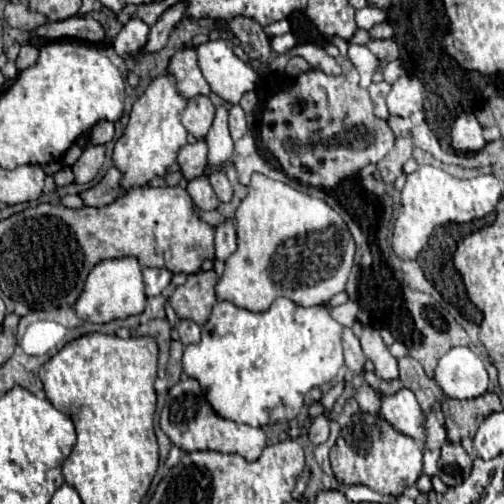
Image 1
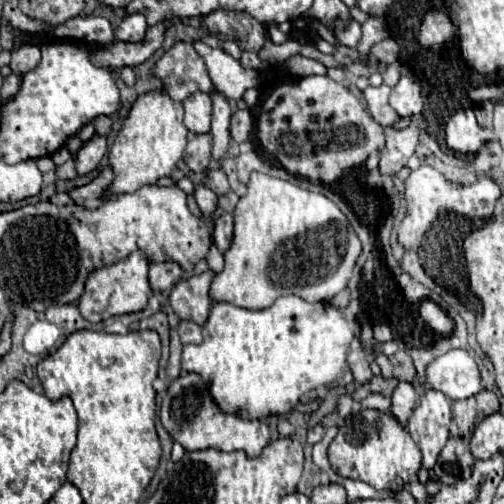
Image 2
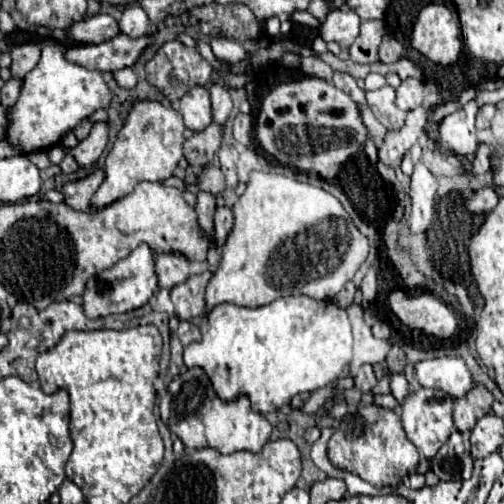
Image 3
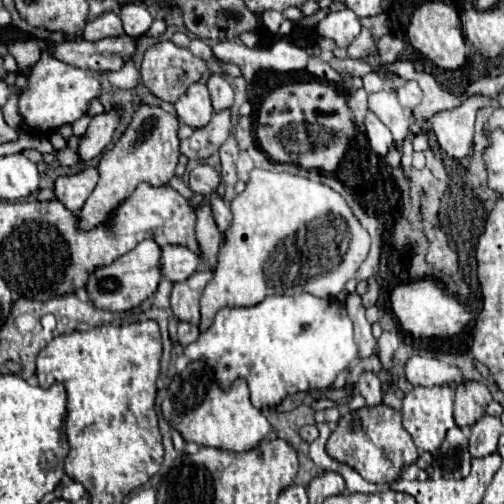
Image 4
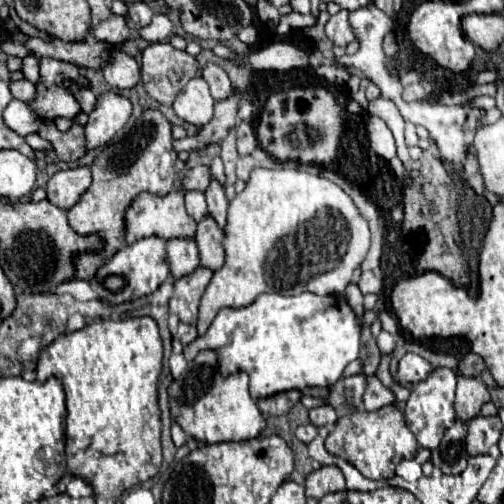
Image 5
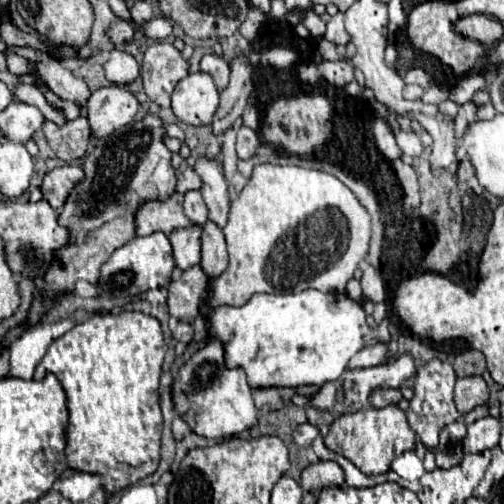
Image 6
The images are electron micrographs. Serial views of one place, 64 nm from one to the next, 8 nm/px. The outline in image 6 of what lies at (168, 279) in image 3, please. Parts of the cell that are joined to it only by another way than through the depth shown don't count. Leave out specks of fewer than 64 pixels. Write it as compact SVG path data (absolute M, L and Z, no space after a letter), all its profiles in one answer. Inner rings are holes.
M200 224L178 228L176 232L170 234L174 246L174 260L180 270L186 270L200 262L200 234L202 234Z

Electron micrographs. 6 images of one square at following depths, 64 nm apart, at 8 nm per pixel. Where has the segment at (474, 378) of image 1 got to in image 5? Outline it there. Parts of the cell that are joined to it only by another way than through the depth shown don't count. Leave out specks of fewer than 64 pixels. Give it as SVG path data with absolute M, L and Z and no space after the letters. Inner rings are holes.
M408 352L408 354L404 354L404 356L400 358L394 380L396 380L398 384L406 384L406 382L416 384L416 382L420 382L420 380L426 380L432 370L434 370L432 364L428 364L428 362L426 362L424 358L420 358L418 354Z

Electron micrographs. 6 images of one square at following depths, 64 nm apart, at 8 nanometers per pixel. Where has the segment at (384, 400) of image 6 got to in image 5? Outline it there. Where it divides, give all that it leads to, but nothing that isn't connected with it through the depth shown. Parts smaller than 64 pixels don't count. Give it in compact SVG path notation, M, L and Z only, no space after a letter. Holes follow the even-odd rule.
M368 376L368 386L366 386L366 394L364 394L364 408L366 410L378 410L382 406L394 404L394 394L392 390L388 390L376 376Z

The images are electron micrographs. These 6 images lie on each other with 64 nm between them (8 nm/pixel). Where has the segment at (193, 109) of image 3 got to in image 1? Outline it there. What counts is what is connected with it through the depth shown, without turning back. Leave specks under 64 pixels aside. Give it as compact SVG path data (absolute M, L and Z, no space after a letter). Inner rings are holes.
M194 96L188 100L186 110L182 114L182 124L196 140L202 140L208 134L212 120L214 120L214 104L210 102L208 96Z

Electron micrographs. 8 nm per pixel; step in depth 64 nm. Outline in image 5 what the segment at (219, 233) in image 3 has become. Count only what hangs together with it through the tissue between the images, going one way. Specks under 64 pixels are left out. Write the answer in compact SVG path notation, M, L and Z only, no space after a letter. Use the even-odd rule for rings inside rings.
M212 176L210 186L204 192L206 204L208 204L208 214L218 222L220 228L226 226L226 210L228 210L228 200L224 194L224 186Z

